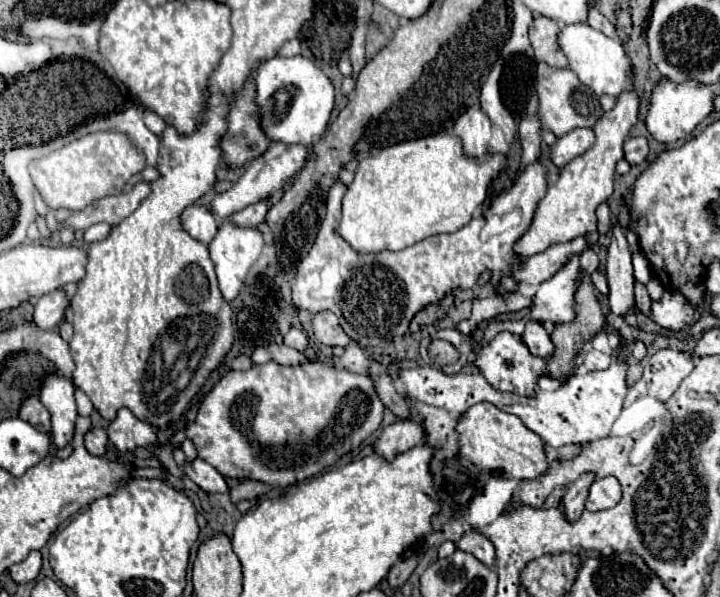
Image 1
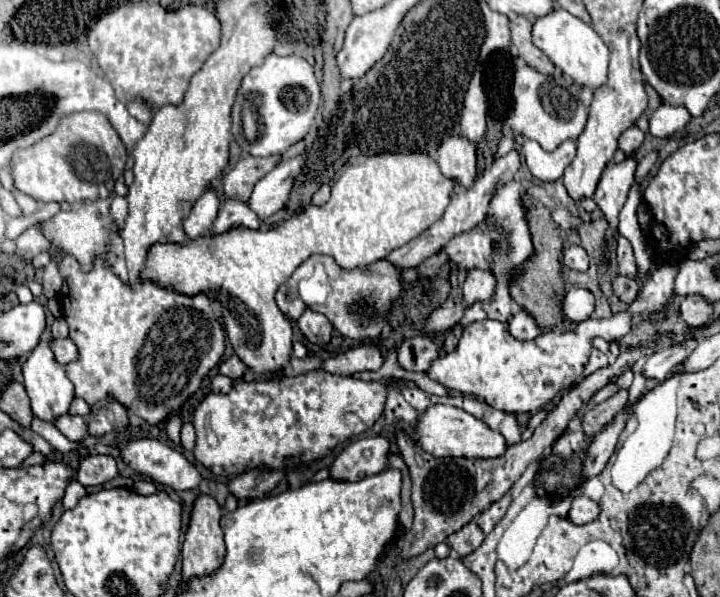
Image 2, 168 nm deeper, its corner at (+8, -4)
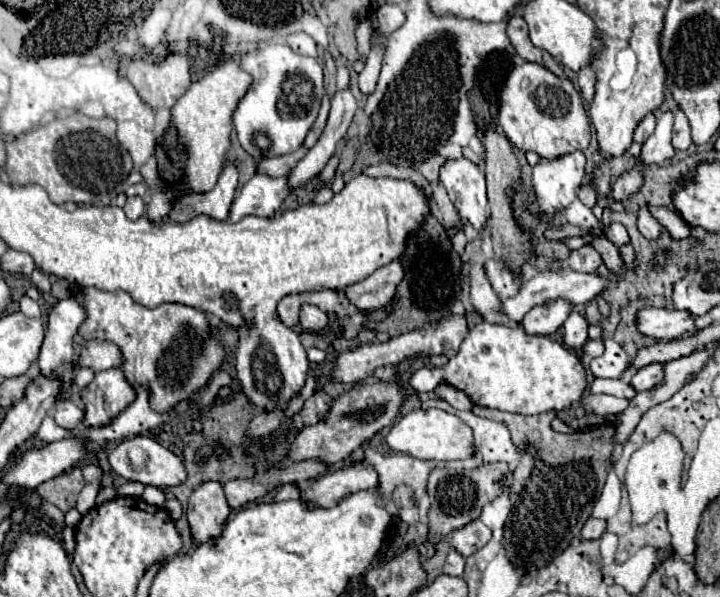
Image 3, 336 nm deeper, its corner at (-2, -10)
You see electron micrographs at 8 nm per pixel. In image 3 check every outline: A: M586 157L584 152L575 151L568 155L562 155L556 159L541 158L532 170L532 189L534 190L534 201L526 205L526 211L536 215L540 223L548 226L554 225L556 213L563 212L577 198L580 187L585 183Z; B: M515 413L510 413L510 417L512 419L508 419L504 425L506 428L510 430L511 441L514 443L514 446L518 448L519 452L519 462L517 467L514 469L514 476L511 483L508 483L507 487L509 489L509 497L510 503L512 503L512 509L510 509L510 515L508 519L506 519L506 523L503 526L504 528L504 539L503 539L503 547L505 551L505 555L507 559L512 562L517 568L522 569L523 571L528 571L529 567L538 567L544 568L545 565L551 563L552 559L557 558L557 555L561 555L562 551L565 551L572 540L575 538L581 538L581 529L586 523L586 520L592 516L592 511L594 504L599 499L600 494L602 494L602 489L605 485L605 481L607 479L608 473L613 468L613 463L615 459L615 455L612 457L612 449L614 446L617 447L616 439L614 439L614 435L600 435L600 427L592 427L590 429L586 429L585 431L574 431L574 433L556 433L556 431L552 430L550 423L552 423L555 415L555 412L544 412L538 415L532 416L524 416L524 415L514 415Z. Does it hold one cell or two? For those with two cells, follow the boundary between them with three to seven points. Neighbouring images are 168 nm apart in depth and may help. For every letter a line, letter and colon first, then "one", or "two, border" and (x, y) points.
A: one
B: one

